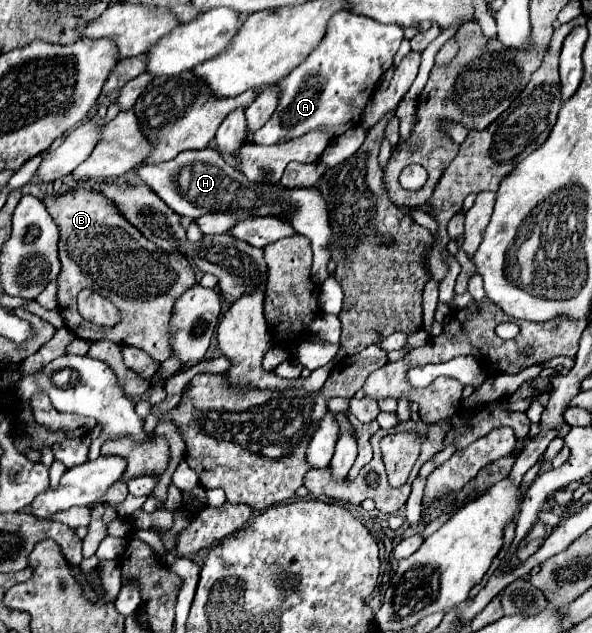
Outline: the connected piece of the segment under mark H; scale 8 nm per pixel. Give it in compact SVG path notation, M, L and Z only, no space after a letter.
M190 150L190 154L178 154L178 158L170 162L162 162L158 166L140 166L138 176L146 182L176 214L196 220L206 214L232 214L238 220L250 216L278 216L286 220L296 234L306 236L312 244L314 266L312 266L312 282L322 284L328 278L328 242L332 238L332 228L328 222L328 206L316 186L312 188L284 188L282 184L256 184L248 182L248 178L236 168L228 166L222 156L212 150Z

